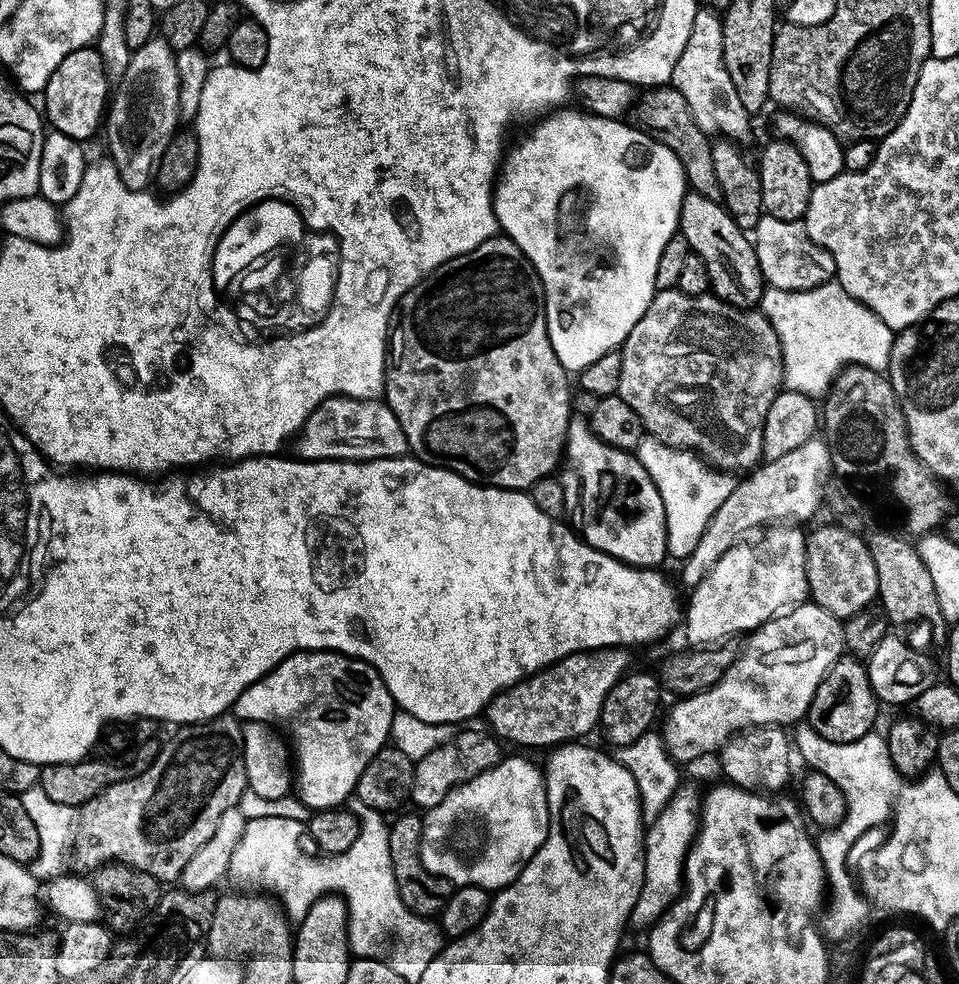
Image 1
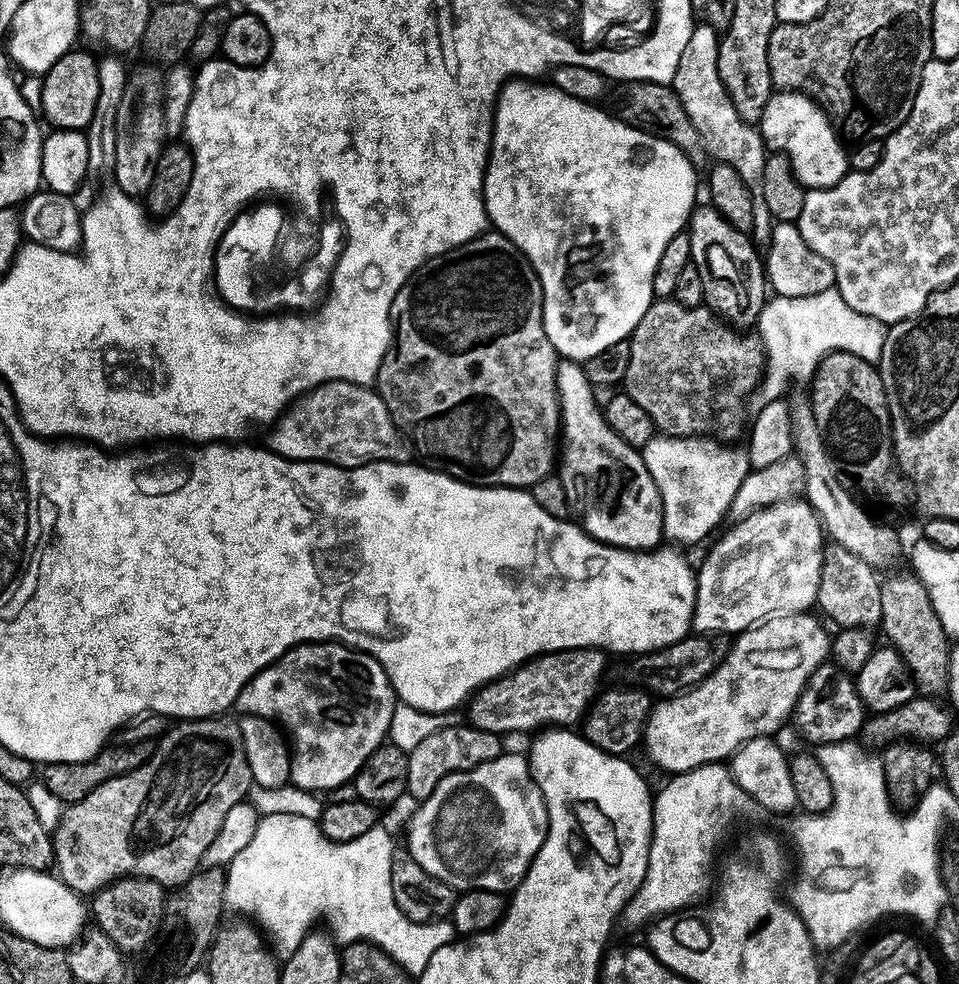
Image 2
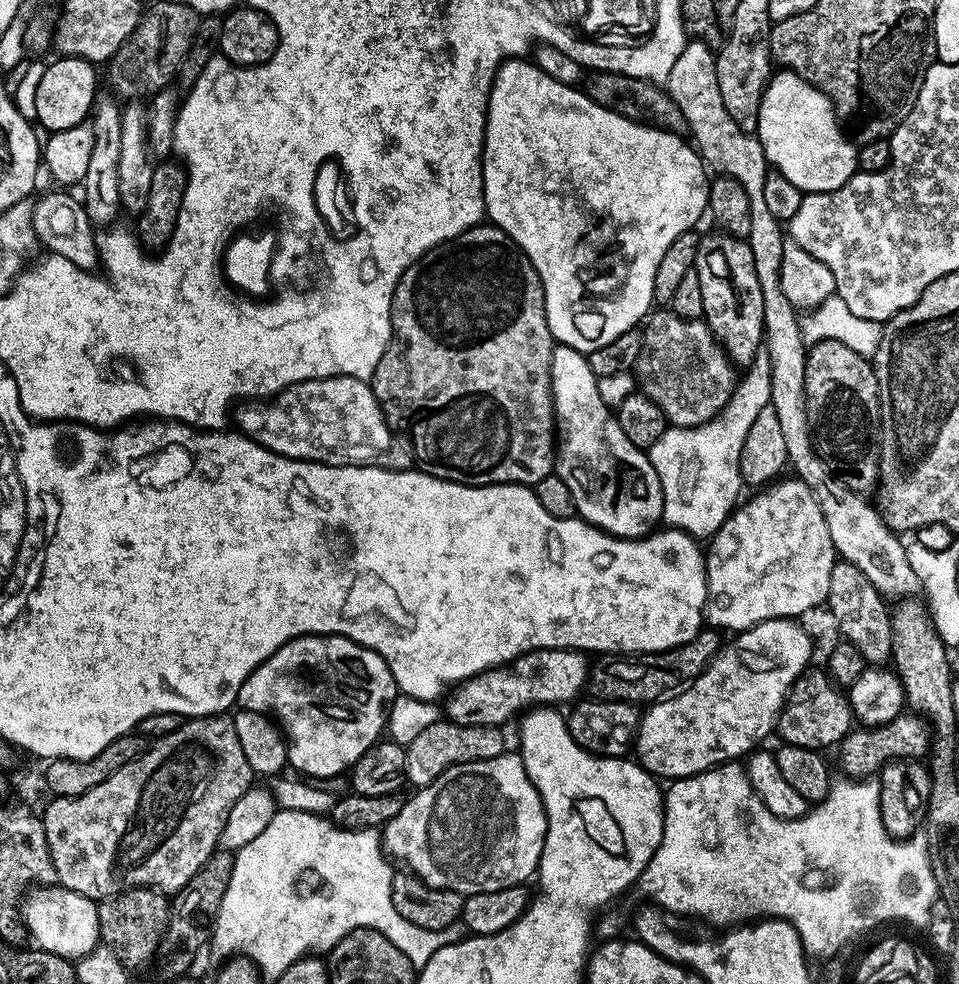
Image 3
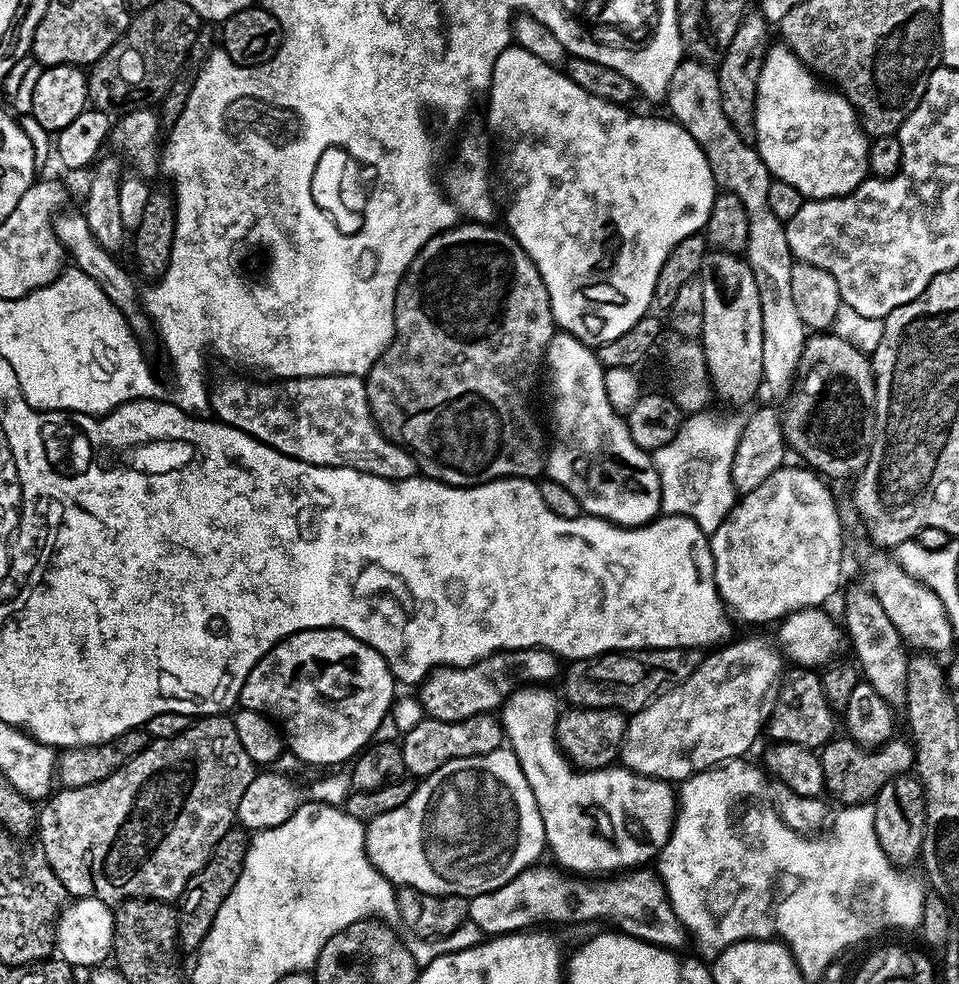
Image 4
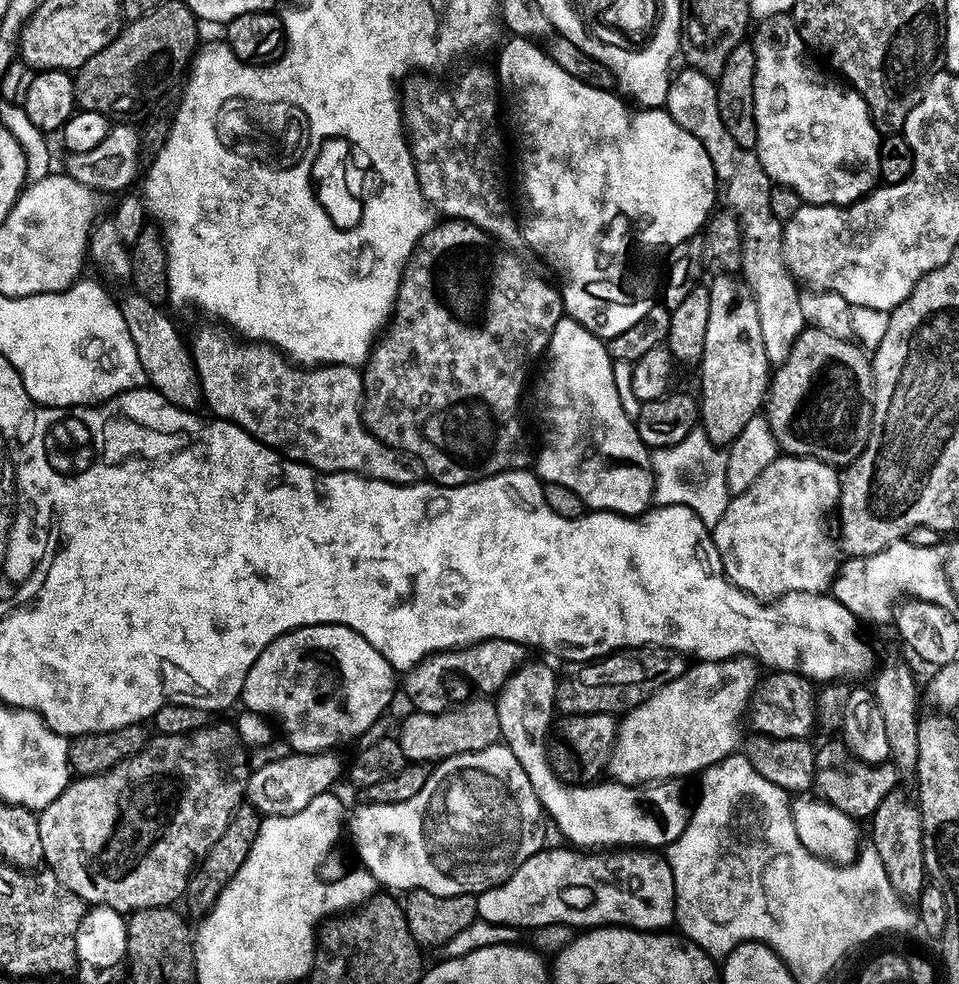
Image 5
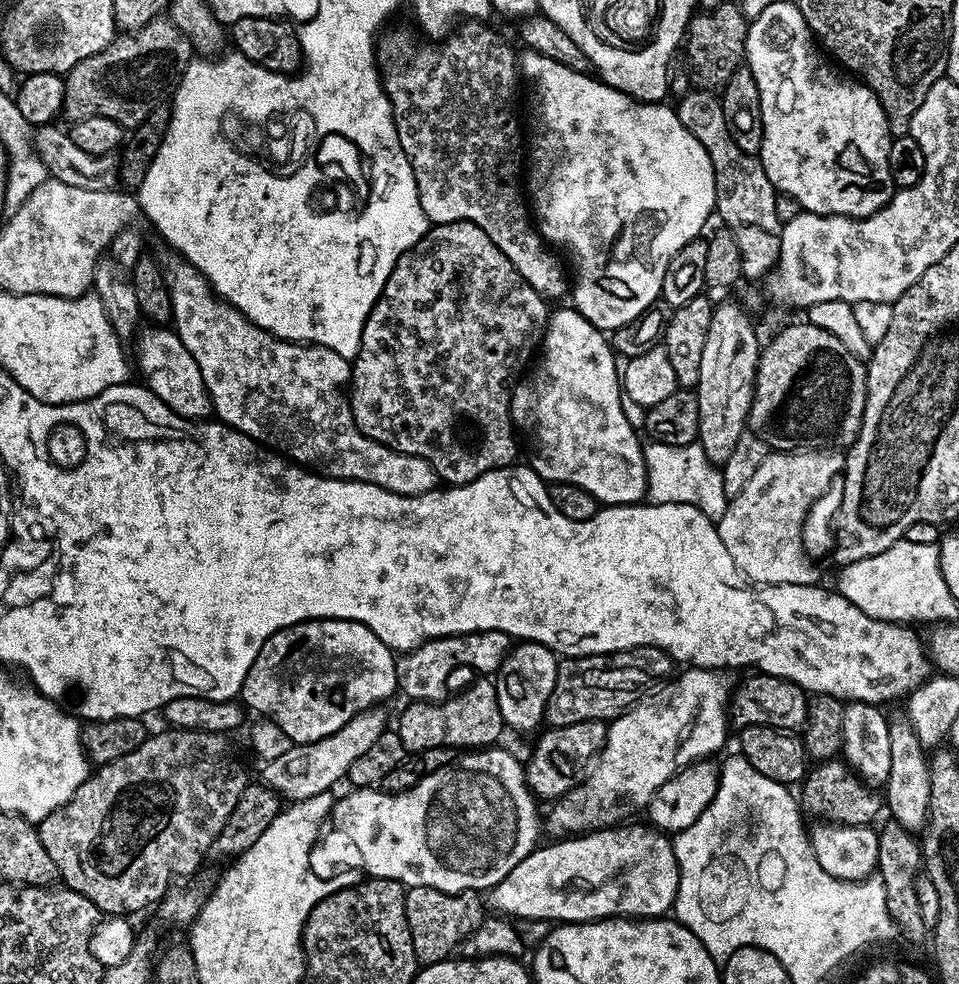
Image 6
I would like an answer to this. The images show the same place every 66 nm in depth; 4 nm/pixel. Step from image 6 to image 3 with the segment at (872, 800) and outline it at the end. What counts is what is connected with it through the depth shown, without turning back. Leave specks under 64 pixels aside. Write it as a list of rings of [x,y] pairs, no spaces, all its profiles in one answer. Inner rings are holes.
[[[905,710],[877,728],[853,727],[838,745],[840,768],[848,778],[872,778],[891,760],[924,760],[932,746],[932,730],[923,716]]]

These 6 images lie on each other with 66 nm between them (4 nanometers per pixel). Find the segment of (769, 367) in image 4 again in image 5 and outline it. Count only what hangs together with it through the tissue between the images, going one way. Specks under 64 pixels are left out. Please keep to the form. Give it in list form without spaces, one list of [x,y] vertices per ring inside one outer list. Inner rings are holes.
[[[681,67],[680,73],[671,77],[666,94],[664,108],[698,142],[702,142],[702,150],[710,158],[716,175],[716,186],[719,195],[727,207],[736,215],[740,224],[740,233],[744,239],[744,261],[740,264],[742,279],[752,291],[754,302],[758,306],[758,323],[762,325],[762,346],[766,346],[766,358],[769,365],[778,366],[788,357],[798,334],[803,332],[806,325],[802,318],[802,302],[800,301],[801,289],[794,279],[788,263],[784,261],[784,225],[778,218],[774,218],[774,210],[770,210],[770,190],[774,187],[769,180],[766,170],[762,170],[760,159],[756,157],[751,148],[738,146],[730,130],[726,130],[726,122],[722,122],[722,114],[718,114],[718,98],[716,97],[716,80],[713,77],[702,74],[697,68]]]

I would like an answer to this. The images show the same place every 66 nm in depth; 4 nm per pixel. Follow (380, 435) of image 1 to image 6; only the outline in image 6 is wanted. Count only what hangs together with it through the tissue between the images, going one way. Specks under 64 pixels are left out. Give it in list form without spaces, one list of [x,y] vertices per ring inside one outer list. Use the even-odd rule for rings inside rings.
[[[183,258],[175,259],[170,262],[167,261],[166,264],[168,289],[172,291],[171,323],[174,325],[174,331],[182,338],[186,350],[190,350],[194,362],[198,362],[198,370],[202,370],[202,382],[206,382],[206,390],[212,399],[212,410],[215,419],[219,423],[226,424],[229,428],[237,428],[240,432],[245,432],[251,440],[256,441],[257,444],[263,446],[265,449],[275,450],[277,453],[287,457],[289,461],[295,462],[321,476],[327,476],[330,480],[357,480],[358,482],[366,482],[374,486],[382,486],[399,496],[421,496],[427,492],[437,491],[438,477],[430,466],[430,462],[426,462],[420,456],[411,456],[405,452],[396,452],[384,444],[374,442],[370,438],[366,438],[366,434],[362,434],[362,430],[356,428],[352,406],[349,397],[346,395],[346,389],[349,387],[352,379],[352,364],[349,360],[342,358],[342,354],[334,354],[334,350],[323,348],[317,344],[301,344],[295,340],[282,340],[278,336],[273,336],[266,329],[260,328],[257,324],[253,324],[252,321],[247,320],[227,300],[215,295],[208,279],[193,264],[189,264]]]

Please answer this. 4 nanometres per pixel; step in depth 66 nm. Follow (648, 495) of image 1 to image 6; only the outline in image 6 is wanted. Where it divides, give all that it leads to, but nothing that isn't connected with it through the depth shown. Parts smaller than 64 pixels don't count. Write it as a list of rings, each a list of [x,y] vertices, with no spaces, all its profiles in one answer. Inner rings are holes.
[[[567,307],[557,312],[555,309],[548,317],[548,326],[542,337],[544,357],[540,360],[540,368],[533,367],[527,375],[517,379],[513,387],[510,402],[512,423],[521,433],[528,432],[528,444],[532,447],[530,466],[541,480],[578,486],[604,506],[641,503],[648,491],[644,449],[638,432],[630,426],[623,413],[621,375],[616,372],[617,355],[609,337],[601,329],[582,318],[575,307]]]

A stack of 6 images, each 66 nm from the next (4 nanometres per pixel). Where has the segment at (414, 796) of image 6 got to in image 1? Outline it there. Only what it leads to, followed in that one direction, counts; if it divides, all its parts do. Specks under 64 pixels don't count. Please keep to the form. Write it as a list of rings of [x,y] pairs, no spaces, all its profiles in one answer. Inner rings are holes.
[[[505,755],[490,770],[486,770],[482,774],[454,786],[454,790],[450,790],[450,794],[446,794],[446,798],[442,798],[442,802],[438,802],[438,806],[427,809],[423,813],[422,819],[424,822],[422,826],[422,864],[426,866],[426,870],[430,870],[430,874],[438,874],[454,886],[469,884],[470,886],[478,886],[489,890],[506,888],[514,883],[518,878],[518,874],[522,874],[522,870],[528,865],[530,858],[534,858],[534,854],[542,846],[542,842],[548,833],[548,795],[544,785],[543,771],[539,767],[536,769],[530,761],[523,760],[520,756]]]

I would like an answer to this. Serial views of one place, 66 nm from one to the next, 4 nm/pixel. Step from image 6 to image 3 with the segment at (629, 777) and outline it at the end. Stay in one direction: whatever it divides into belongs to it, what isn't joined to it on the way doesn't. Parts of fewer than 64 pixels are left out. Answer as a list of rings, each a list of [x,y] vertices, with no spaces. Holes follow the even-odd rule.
[[[792,618],[767,620],[733,635],[704,673],[691,685],[667,698],[649,703],[640,717],[640,728],[634,741],[635,759],[647,772],[657,778],[679,778],[706,772],[722,764],[747,757],[768,735],[773,735],[784,701],[792,690],[792,683],[813,663],[812,636]]]

